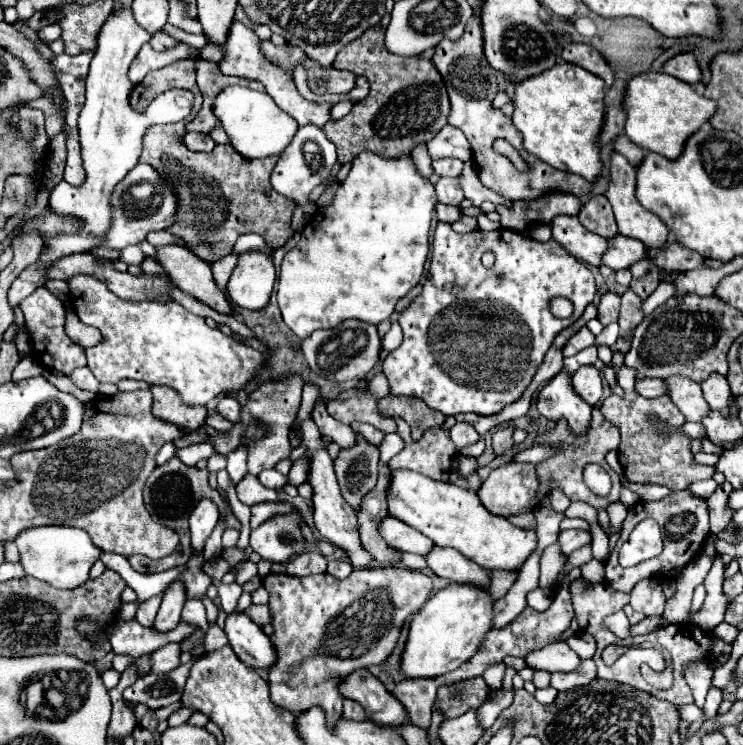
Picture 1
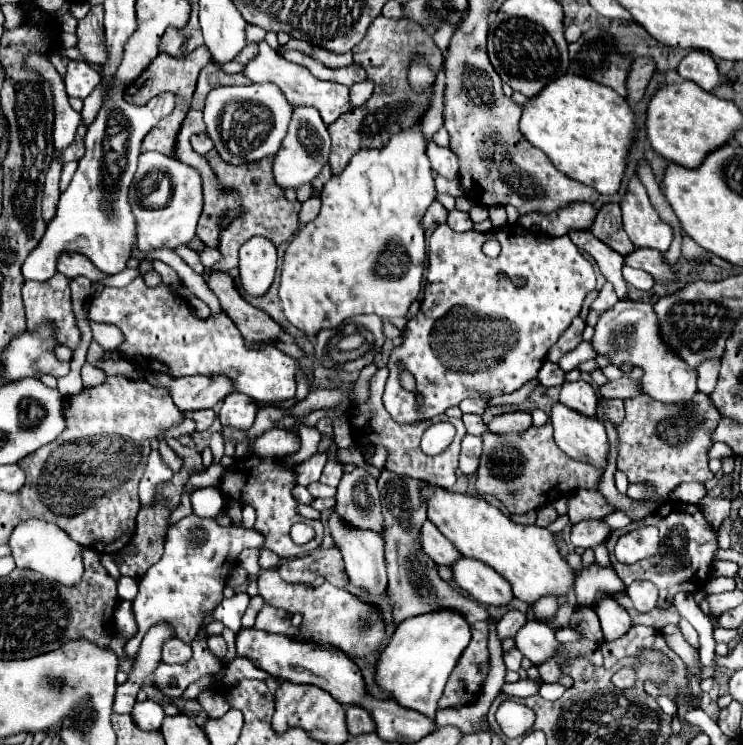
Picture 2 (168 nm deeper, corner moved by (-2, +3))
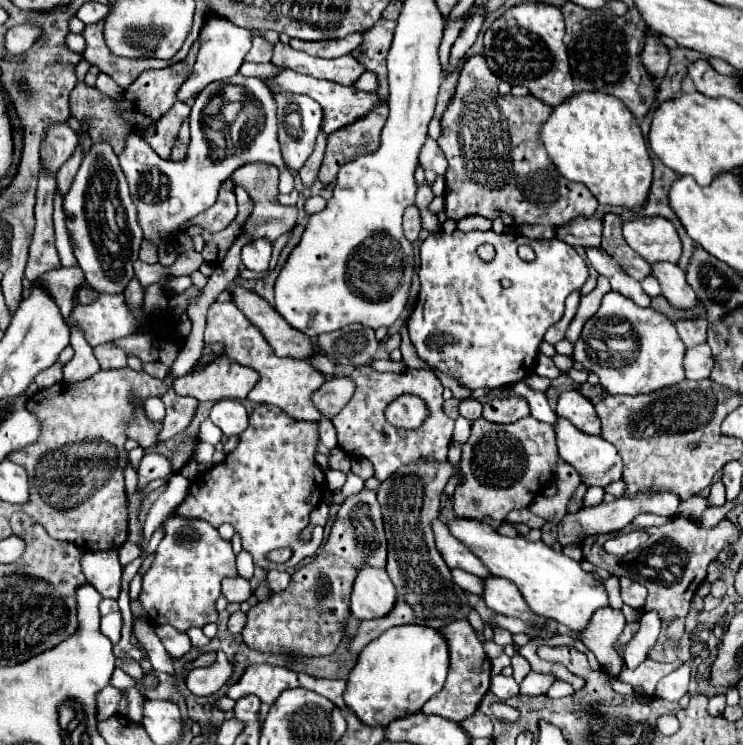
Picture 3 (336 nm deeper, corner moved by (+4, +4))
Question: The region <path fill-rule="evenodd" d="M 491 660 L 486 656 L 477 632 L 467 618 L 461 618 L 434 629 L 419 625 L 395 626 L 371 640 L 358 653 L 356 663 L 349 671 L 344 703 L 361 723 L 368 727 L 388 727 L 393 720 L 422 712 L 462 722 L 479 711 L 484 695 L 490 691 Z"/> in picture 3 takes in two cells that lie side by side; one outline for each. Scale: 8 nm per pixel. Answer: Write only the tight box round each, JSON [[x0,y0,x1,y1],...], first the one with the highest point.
[[421,618,491,723],[344,625,449,727]]

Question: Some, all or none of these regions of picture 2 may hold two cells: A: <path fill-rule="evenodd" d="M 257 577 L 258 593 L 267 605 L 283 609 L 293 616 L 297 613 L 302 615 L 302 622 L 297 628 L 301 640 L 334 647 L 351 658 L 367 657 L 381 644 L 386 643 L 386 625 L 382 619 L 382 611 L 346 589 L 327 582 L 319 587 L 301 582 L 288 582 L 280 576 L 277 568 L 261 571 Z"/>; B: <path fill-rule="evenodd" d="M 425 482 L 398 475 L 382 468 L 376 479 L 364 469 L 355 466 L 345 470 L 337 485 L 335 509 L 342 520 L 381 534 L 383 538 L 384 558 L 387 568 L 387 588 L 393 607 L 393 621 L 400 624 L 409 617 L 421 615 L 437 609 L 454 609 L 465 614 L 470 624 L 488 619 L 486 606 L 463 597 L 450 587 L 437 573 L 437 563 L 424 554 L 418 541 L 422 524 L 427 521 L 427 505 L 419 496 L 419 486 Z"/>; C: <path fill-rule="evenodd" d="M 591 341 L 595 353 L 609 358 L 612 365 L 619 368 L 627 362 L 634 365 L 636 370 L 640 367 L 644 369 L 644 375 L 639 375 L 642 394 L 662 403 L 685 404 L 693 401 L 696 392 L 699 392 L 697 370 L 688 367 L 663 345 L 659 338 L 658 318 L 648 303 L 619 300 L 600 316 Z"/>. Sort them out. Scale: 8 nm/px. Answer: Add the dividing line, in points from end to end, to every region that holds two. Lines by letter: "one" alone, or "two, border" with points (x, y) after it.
A: one
B: two, border (377, 479), (376, 486), (383, 524), (381, 533)
C: one

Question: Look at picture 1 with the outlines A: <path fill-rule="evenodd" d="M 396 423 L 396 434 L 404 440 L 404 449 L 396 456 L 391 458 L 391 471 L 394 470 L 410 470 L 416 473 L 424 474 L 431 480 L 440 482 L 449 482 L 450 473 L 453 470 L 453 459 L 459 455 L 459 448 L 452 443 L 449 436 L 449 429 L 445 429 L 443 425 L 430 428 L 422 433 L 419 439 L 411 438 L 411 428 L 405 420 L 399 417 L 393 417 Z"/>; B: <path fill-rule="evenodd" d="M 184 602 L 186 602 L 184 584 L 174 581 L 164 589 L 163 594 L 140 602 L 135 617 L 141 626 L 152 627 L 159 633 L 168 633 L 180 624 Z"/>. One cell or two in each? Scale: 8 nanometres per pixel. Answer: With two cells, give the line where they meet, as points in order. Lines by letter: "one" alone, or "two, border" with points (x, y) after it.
A: one
B: two, border (163, 594), (157, 610), (151, 626)

